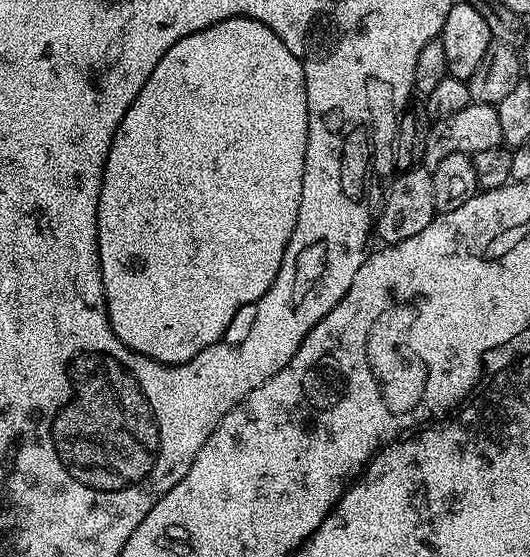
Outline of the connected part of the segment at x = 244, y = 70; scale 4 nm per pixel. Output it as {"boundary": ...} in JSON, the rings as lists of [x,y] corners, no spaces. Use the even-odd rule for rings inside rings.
{"boundary":[[[227,18],[218,24],[214,24],[210,28],[202,28],[198,32],[194,32],[190,36],[186,36],[182,40],[178,40],[174,44],[174,48],[170,48],[166,52],[166,56],[162,56],[162,60],[158,60],[158,64],[154,68],[154,72],[150,72],[150,80],[146,80],[146,84],[142,84],[142,92],[138,92],[138,96],[134,100],[134,104],[130,104],[130,108],[126,108],[126,116],[122,116],[122,120],[126,117],[138,118],[140,110],[144,108],[144,114],[158,114],[158,118],[154,120],[136,120],[138,128],[134,132],[124,132],[128,134],[128,138],[134,138],[134,144],[146,146],[146,150],[138,150],[138,152],[146,152],[146,168],[138,170],[138,180],[132,178],[132,188],[136,192],[138,198],[138,208],[140,208],[140,234],[128,234],[128,250],[124,248],[124,264],[122,264],[122,274],[108,274],[112,266],[116,266],[118,258],[112,256],[114,264],[108,264],[106,272],[102,272],[104,299],[106,300],[106,308],[108,309],[108,319],[110,320],[110,328],[114,332],[114,336],[118,336],[118,340],[122,340],[122,344],[126,348],[130,348],[136,354],[141,354],[147,358],[153,358],[155,362],[160,362],[164,366],[177,366],[183,362],[194,360],[194,356],[198,356],[198,352],[202,352],[206,348],[210,348],[216,342],[221,341],[225,337],[224,334],[228,330],[228,325],[236,318],[236,313],[243,306],[251,307],[257,300],[266,293],[270,288],[270,284],[274,284],[274,280],[278,276],[278,272],[282,268],[282,256],[286,256],[286,244],[290,244],[290,236],[294,232],[294,224],[298,220],[298,208],[302,204],[302,176],[304,175],[304,161],[306,160],[306,144],[308,143],[308,105],[306,104],[306,76],[304,75],[304,64],[298,60],[298,56],[294,56],[294,52],[290,52],[290,48],[286,48],[286,44],[282,40],[278,40],[278,36],[274,36],[274,32],[270,32],[270,28],[266,28],[266,24],[262,24],[253,18]]]}

